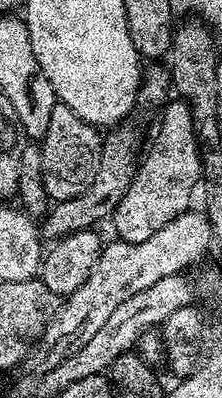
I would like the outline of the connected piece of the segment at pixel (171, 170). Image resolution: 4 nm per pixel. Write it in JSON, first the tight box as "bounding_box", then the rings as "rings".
{"bounding_box":[111,100,200,244],"rings":[[[169,100],[164,103],[161,112],[153,143],[136,163],[127,196],[119,200],[111,215],[113,230],[117,233],[114,235],[123,242],[143,244],[143,240],[155,236],[163,224],[171,224],[171,220],[192,207],[189,205],[193,202],[193,193],[196,195],[199,190],[200,149],[197,147],[195,124],[192,123],[192,108],[185,101]]]}

